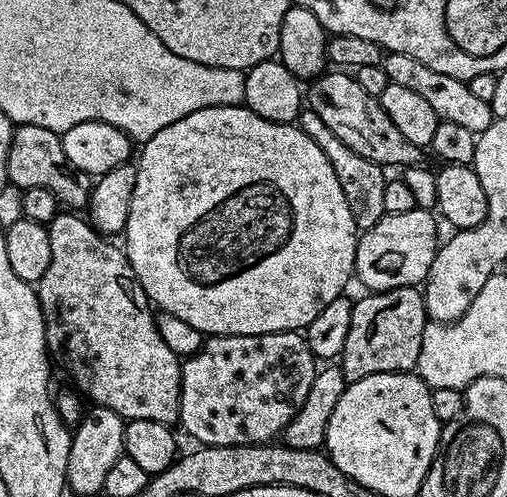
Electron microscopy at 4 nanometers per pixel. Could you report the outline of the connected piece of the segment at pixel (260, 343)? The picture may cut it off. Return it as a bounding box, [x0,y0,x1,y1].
[179,329,318,445]

